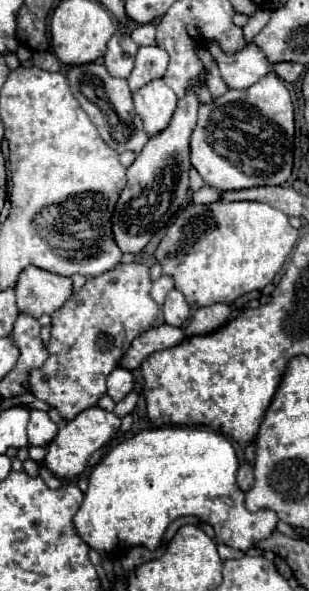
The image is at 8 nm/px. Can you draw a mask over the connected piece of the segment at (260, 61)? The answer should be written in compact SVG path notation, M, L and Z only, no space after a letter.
M210 43L207 49L216 57L220 73L230 89L248 89L272 71L270 61L254 43L248 43L234 55L224 55L218 43Z

